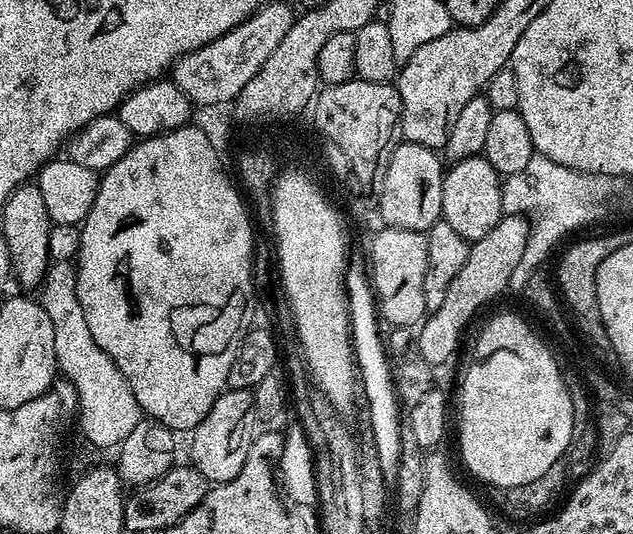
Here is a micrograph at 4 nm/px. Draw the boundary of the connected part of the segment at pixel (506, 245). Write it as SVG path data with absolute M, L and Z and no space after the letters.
M505 215L497 227L485 235L485 239L470 242L471 250L465 259L465 267L461 267L461 271L457 271L457 279L449 283L449 292L441 302L441 307L430 310L429 316L418 326L418 356L424 357L432 367L439 367L454 355L463 337L463 328L474 319L475 312L509 289L511 276L515 274L517 263L521 263L529 234L531 221L526 216Z

